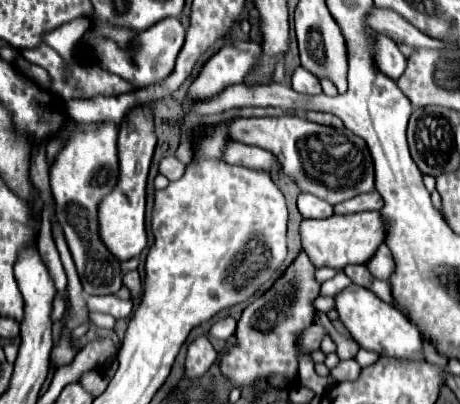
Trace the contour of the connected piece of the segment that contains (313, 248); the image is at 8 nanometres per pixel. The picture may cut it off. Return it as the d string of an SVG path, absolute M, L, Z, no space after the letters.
M361 212L331 216L323 220L303 220L301 222L301 244L317 268L345 268L349 264L367 264L373 258L377 248L385 244L387 238L387 220L381 218L381 212Z

